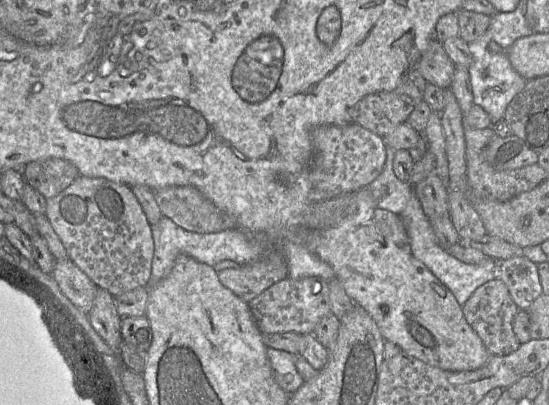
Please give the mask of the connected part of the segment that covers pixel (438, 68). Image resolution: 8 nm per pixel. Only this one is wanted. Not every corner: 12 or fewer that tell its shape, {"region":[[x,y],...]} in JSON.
{"region":[[433,37],[416,71],[427,83],[447,89],[455,64]]}

